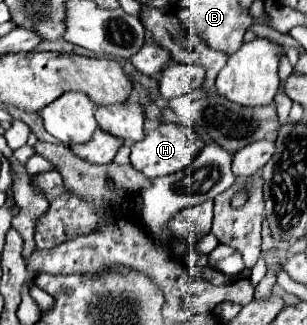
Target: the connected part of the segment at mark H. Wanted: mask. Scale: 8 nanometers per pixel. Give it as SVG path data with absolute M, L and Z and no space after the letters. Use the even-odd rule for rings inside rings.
M160 123L154 131L150 131L144 141L138 141L132 145L132 167L140 173L144 173L146 177L162 177L162 175L172 175L176 171L186 169L194 157L202 151L204 141L200 141L196 137L196 133L190 127L178 125L178 123Z

